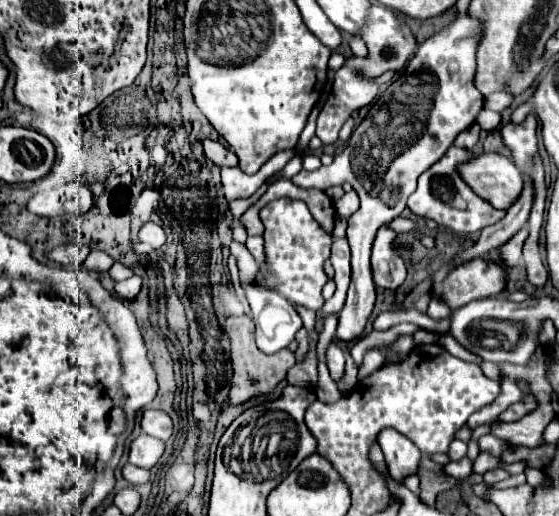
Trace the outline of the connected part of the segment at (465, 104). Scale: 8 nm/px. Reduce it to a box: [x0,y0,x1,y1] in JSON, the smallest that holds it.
[292,16,484,342]

